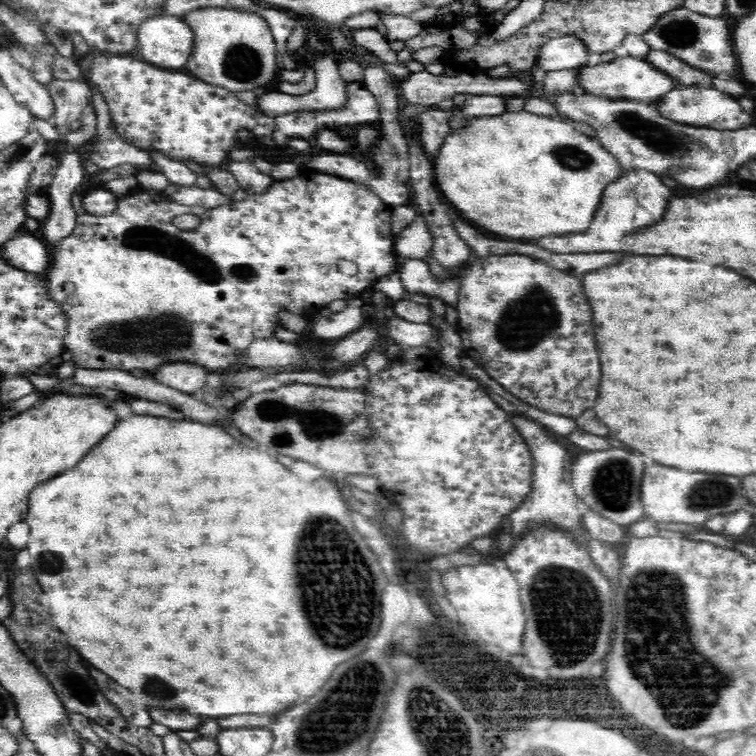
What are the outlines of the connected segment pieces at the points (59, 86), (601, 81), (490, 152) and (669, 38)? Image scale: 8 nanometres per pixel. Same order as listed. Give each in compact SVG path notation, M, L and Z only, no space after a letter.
M84 76L78 80L56 80L45 86L51 94L54 112L51 124L56 130L66 136L70 126L80 119L86 106L91 106L92 89Z
M618 56L615 59L595 66L584 65L577 74L577 86L581 86L585 94L608 98L624 98L628 100L656 100L678 87L682 87L674 76L660 72L642 57Z
M522 110L519 112L506 111L498 116L476 116L468 118L468 124L458 130L449 133L442 142L440 152L436 152L436 180L440 190L444 192L444 196L448 198L448 202L460 210L460 216L464 220L474 222L480 228L486 228L490 232L508 236L508 238L540 238L540 236L552 236L552 234L576 234L576 232L588 232L588 226L598 210L600 200L602 200L602 192L610 182L616 180L623 172L618 165L618 159L606 148L602 143L588 135L576 132L571 120L563 117L542 116L536 113Z
M685 6L674 8L662 14L660 20L654 24L654 28L641 37L652 49L668 52L694 68L700 68L712 74L723 74L728 79L738 79L736 55L730 52L732 32L728 28L728 22L720 16L704 16L688 10Z

